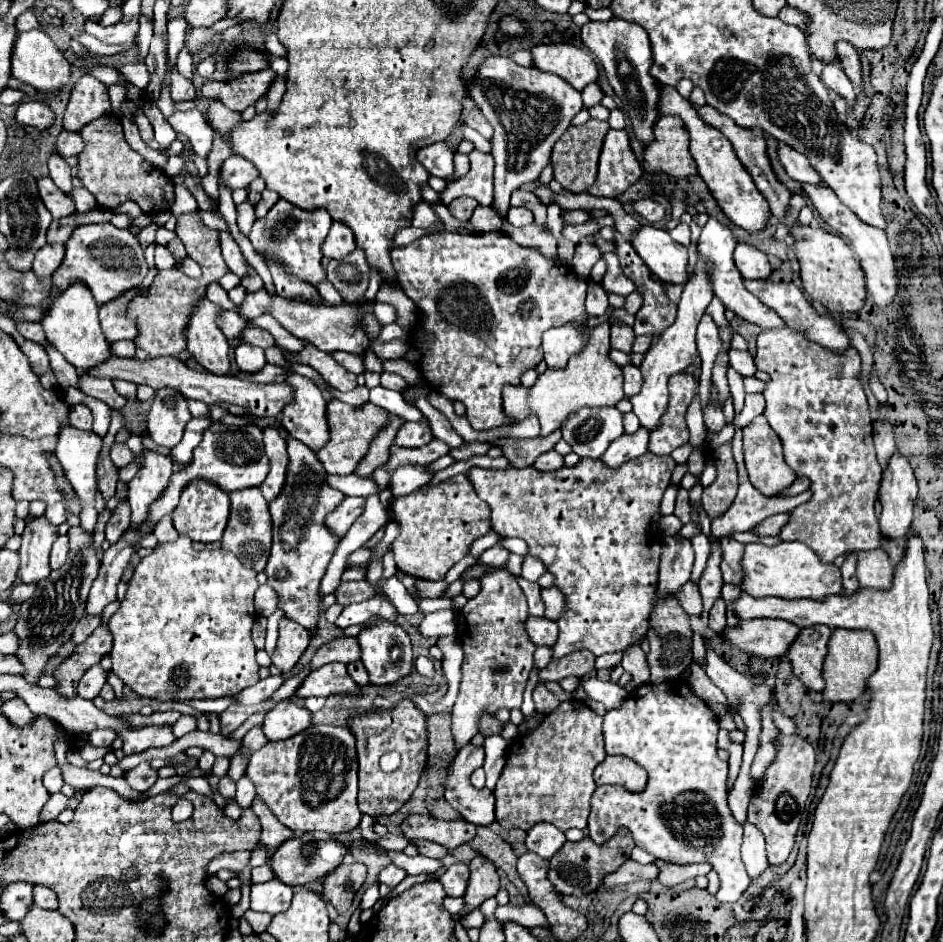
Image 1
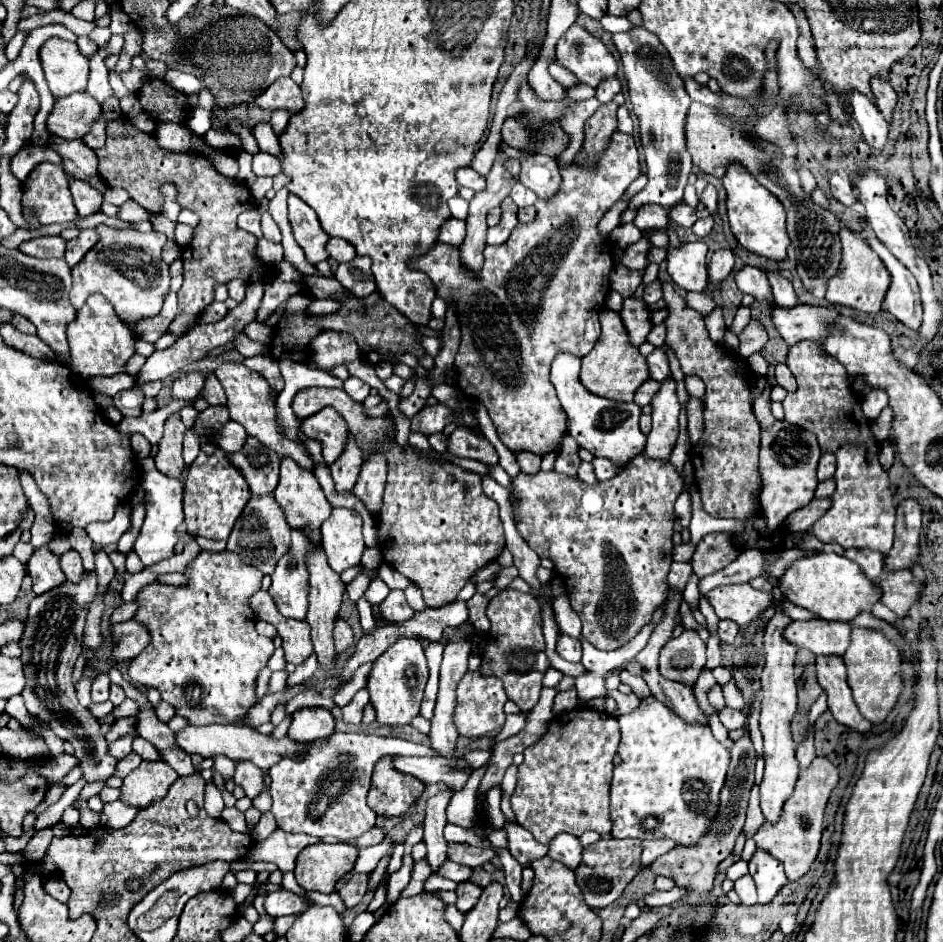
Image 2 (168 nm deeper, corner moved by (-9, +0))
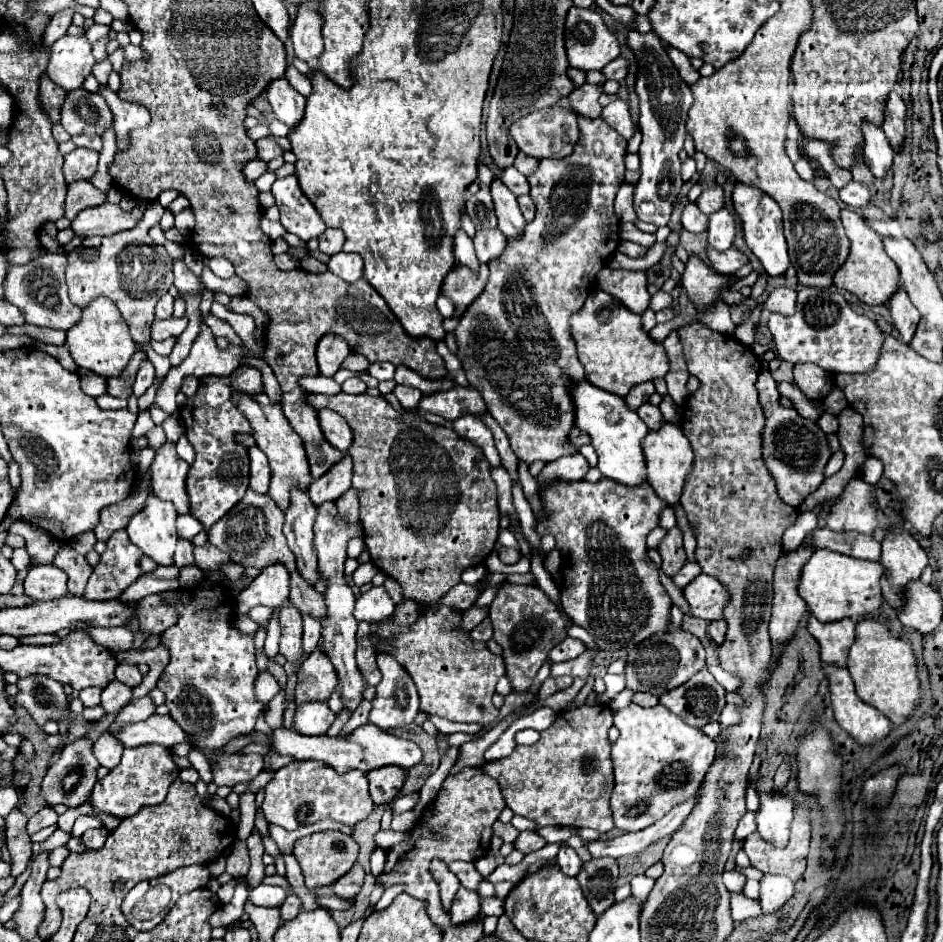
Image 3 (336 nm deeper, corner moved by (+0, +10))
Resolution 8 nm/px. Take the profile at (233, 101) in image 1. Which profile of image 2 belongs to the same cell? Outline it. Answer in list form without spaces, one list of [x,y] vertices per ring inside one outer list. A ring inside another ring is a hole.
[[[279,78],[255,100],[255,104],[265,110],[287,110],[289,114],[301,112],[305,108],[301,88],[291,78]]]

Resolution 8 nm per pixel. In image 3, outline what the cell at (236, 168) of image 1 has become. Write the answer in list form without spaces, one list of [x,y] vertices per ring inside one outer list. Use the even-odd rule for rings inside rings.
[[[260,138],[256,142],[256,148],[258,148],[258,158],[264,160],[264,162],[274,160],[276,156],[282,156],[284,154],[284,150],[276,142],[272,142],[270,138]]]

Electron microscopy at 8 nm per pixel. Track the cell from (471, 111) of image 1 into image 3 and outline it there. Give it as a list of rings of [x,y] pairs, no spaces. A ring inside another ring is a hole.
[[[558,106],[546,108],[546,110],[536,110],[532,114],[522,116],[518,122],[510,126],[510,136],[518,144],[518,148],[534,158],[564,158],[572,152],[576,140],[578,140],[578,124],[576,124],[576,114]]]

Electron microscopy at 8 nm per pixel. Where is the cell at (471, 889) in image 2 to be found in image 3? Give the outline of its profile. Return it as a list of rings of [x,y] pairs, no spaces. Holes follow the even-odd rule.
[[[464,886],[458,888],[458,894],[454,896],[450,916],[452,924],[464,924],[474,920],[480,914],[480,896],[472,890],[466,890]]]

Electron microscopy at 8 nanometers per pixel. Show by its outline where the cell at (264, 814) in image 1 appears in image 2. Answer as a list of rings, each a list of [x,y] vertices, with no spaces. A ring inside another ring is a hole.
[[[275,830],[267,840],[259,842],[255,848],[247,852],[247,860],[263,860],[263,862],[275,862],[281,872],[295,870],[295,862],[299,852],[305,846],[317,844],[317,838],[303,836],[303,834],[291,834],[283,830]]]

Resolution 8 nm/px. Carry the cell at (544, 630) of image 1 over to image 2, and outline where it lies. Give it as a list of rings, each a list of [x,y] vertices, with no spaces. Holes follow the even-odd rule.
[[[561,634],[557,640],[557,654],[561,658],[565,658],[567,662],[579,662],[581,660],[581,648],[579,648],[579,640]]]

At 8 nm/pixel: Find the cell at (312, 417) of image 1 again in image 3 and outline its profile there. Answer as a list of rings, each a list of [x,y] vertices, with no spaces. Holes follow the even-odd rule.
[[[328,408],[318,410],[318,420],[322,426],[322,434],[328,438],[328,442],[340,452],[346,452],[352,444],[352,430],[348,428],[346,420],[338,412]]]

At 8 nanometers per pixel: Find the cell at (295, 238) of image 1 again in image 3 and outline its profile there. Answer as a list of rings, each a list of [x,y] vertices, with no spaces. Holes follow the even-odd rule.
[[[296,176],[276,180],[272,184],[272,194],[276,198],[276,206],[280,208],[280,224],[286,232],[308,242],[326,230],[326,224],[318,216],[314,204],[302,194]]]

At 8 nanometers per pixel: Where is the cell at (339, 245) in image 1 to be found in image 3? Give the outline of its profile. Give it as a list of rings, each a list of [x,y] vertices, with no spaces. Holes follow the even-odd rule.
[[[326,228],[326,230],[318,236],[318,242],[320,242],[320,252],[332,256],[332,254],[336,254],[336,252],[342,250],[344,234],[342,234],[342,230],[338,230],[338,228]]]

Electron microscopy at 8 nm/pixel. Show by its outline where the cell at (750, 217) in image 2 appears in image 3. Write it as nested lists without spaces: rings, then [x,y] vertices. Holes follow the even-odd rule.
[[[734,182],[732,202],[734,202],[734,212],[740,218],[744,240],[746,240],[748,248],[756,254],[756,258],[762,262],[764,270],[770,276],[784,274],[790,266],[790,258],[788,258],[786,240],[782,234],[782,212],[778,208],[778,204],[772,198],[766,198],[766,194],[762,194],[762,190],[754,190],[754,186],[742,186],[740,182]]]

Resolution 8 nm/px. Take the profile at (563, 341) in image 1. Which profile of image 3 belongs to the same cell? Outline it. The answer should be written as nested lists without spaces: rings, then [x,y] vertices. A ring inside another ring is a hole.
[[[562,372],[562,382],[574,402],[574,426],[590,436],[590,442],[598,452],[598,470],[602,472],[602,476],[628,486],[642,484],[646,480],[646,464],[640,440],[646,436],[648,426],[638,418],[634,410],[626,406],[626,400],[622,396],[604,392],[590,382],[576,382],[566,372]]]

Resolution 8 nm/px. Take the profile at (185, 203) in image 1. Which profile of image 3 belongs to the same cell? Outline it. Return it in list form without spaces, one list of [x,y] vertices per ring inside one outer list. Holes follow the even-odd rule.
[[[184,208],[180,214],[176,214],[176,228],[182,236],[188,236],[194,228],[194,214],[190,208]]]

